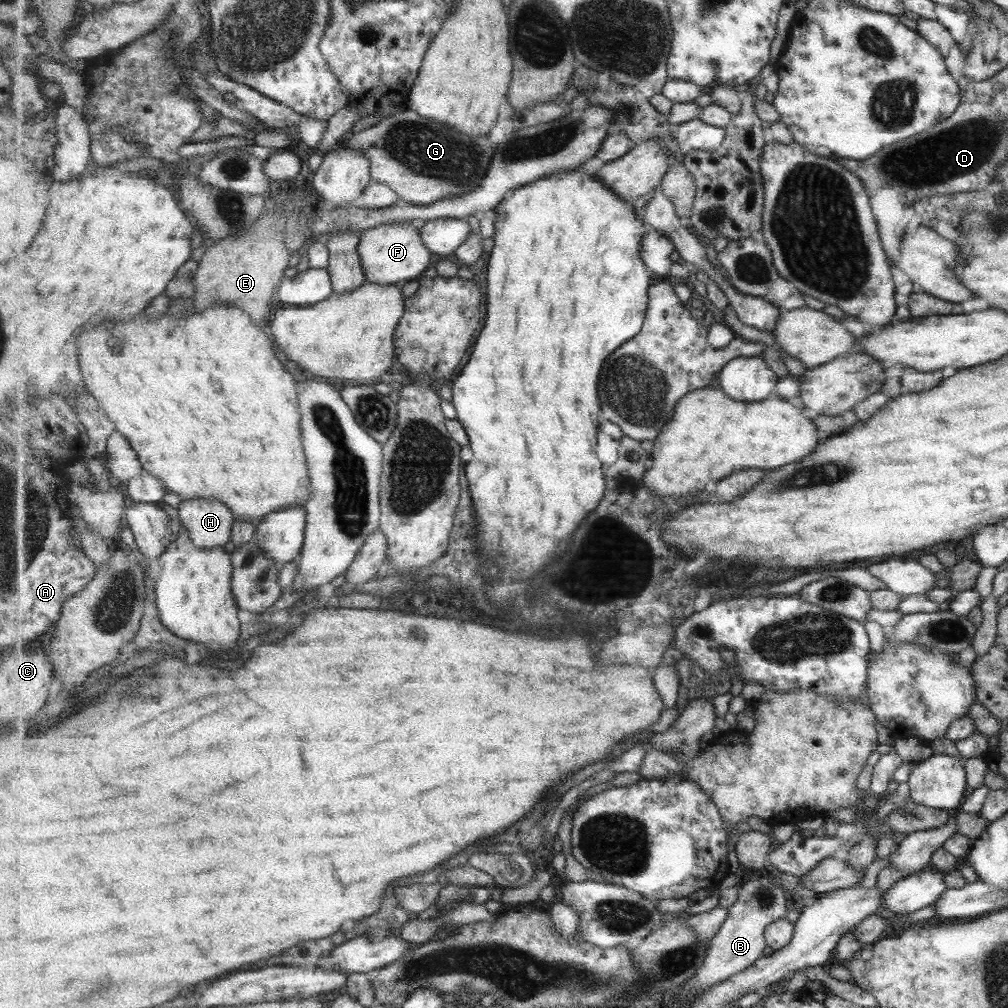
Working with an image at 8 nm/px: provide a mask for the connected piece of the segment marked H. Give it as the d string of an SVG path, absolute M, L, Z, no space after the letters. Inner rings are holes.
M192 498L178 508L180 522L194 543L209 550L232 540L236 519L229 506L215 498Z

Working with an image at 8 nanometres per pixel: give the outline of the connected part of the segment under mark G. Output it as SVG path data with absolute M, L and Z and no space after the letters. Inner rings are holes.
M414 110L393 113L386 119L381 119L367 130L362 130L348 140L348 147L358 150L371 163L372 178L374 182L389 186L399 194L401 199L411 205L427 206L434 202L442 201L447 197L455 197L463 193L473 192L479 188L483 178L487 176L493 154L493 148L487 136L476 136L473 138L468 134L457 132L452 126L445 126L439 122L433 122L430 118Z

